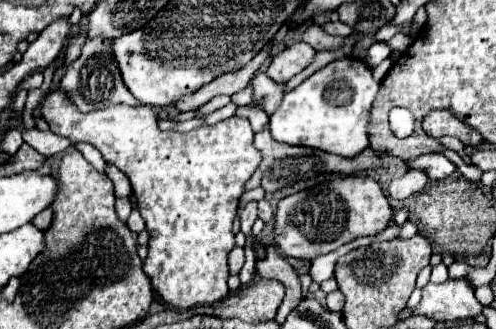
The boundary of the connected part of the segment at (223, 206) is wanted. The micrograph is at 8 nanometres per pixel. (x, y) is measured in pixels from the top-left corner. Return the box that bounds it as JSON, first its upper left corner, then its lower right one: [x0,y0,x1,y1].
[39,88,261,310]

